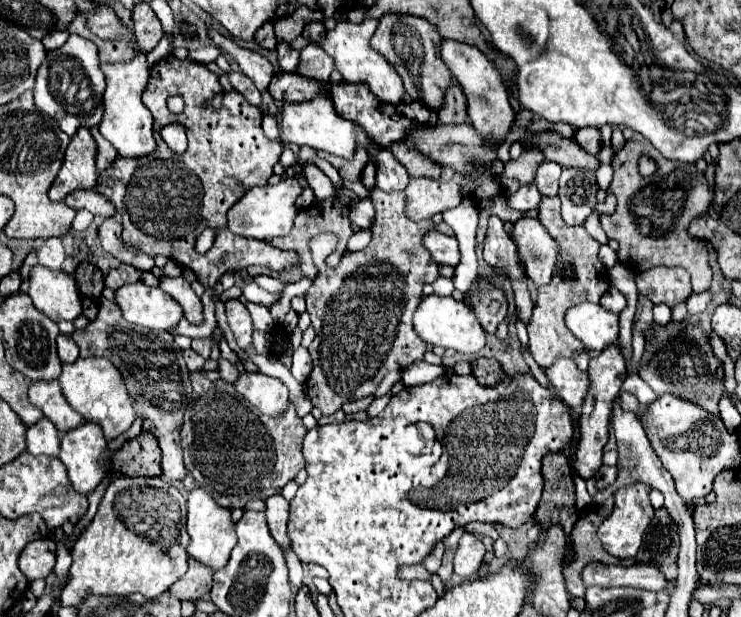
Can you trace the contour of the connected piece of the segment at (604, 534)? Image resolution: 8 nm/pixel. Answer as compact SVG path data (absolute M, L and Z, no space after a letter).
M635 483L635 485L629 485L625 489L619 489L615 493L615 509L597 529L597 537L603 543L603 549L607 553L611 553L613 557L625 559L625 557L637 555L637 551L643 543L643 533L649 527L653 513L655 513L651 503L649 503L649 491L651 491L651 487L645 487L643 483Z

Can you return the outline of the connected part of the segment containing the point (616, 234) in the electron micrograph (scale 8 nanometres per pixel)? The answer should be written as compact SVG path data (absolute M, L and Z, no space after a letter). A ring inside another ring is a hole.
M631 139L619 149L613 157L613 181L609 193L617 197L617 211L613 215L601 215L601 225L609 239L619 241L619 261L631 271L641 273L649 267L665 265L665 267L683 267L691 275L693 293L703 293L711 285L711 267L709 253L703 241L691 237L687 233L691 221L695 217L707 215L709 205L713 201L713 193L709 191L707 179L697 173L695 165L685 165L683 169L691 171L691 181L665 181L669 173L677 169L673 161L667 161L659 155L659 151L649 145L647 139ZM641 155L651 157L657 163L657 181L645 181L637 169L637 161Z

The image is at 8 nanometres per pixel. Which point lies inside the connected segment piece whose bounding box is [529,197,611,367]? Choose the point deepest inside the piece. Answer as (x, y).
(580, 276)

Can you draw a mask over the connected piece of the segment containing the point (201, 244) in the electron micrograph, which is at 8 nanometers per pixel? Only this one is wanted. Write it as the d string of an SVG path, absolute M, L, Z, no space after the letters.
M206 228L201 235L199 235L199 239L197 239L197 243L195 243L195 249L199 251L200 254L206 253L213 245L214 238L216 232L212 228Z

